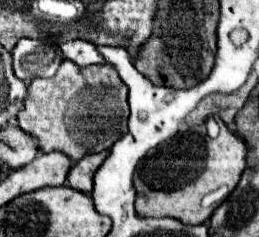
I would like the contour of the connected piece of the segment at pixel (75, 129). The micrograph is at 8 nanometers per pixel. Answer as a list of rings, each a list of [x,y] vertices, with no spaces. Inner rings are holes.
[[[65,61],[53,77],[33,79],[23,101],[25,109],[17,115],[17,125],[21,131],[35,135],[39,151],[63,151],[69,159],[79,161],[87,153],[101,153],[113,147],[113,143],[127,133],[127,119],[121,117],[113,91],[95,87],[95,83],[111,83],[111,87],[123,83],[113,67],[91,65],[87,69],[75,69],[79,67]]]

